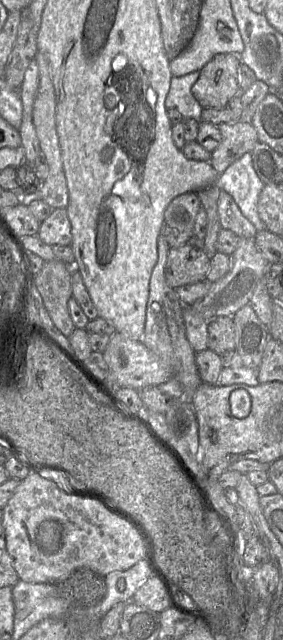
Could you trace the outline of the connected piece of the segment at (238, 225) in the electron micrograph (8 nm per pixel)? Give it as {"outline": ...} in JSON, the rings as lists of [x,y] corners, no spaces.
{"outline":[[[224,190],[220,191],[218,212],[222,228],[233,231],[240,238],[254,239],[257,229],[243,215],[234,198]]]}

